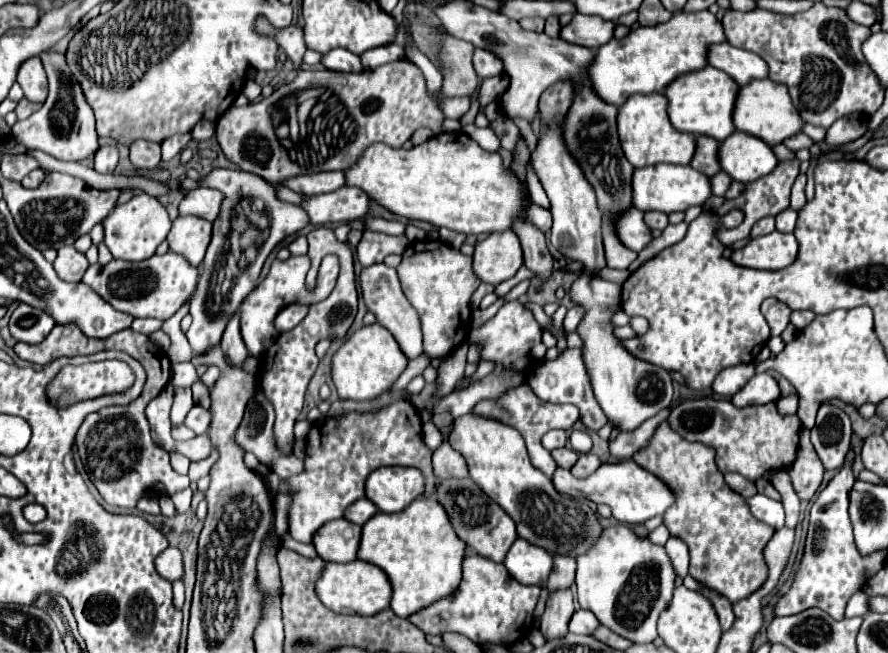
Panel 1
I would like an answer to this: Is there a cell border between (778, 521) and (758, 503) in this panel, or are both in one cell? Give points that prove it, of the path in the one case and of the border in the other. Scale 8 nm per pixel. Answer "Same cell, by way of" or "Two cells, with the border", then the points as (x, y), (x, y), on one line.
Same cell, by way of (772, 511)

